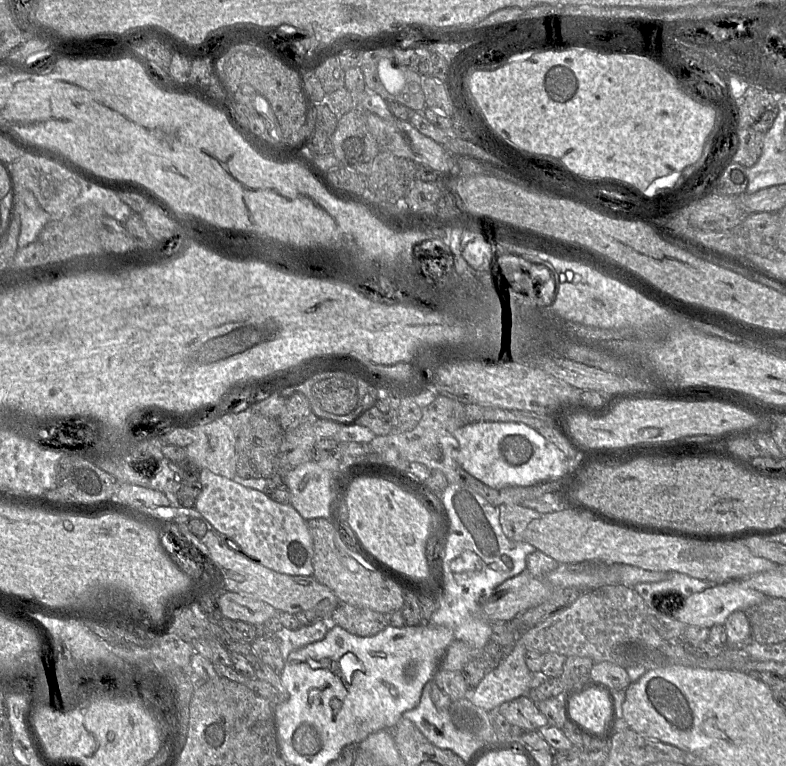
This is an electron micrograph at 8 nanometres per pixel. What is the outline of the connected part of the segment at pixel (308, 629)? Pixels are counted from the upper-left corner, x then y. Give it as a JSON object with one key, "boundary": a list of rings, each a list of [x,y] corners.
{"boundary":[[[318,620],[313,625],[302,626],[296,630],[283,627],[274,634],[274,640],[280,648],[283,659],[286,660],[292,651],[324,639],[329,628],[328,620]]]}

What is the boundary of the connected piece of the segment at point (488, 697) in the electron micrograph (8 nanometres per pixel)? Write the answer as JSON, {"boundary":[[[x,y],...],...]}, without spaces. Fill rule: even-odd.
{"boundary":[[[517,642],[501,663],[489,671],[474,688],[468,688],[465,698],[486,711],[505,702],[527,695],[535,684],[535,675],[525,663],[526,647]]]}

